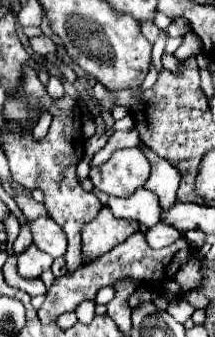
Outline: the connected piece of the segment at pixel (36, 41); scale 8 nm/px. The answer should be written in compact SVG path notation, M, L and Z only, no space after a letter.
M39 36L39 38L29 38L29 44L31 44L31 48L35 50L35 54L39 54L39 56L45 56L45 54L49 54L49 52L55 52L55 42L51 40L51 38L47 38L47 36Z

